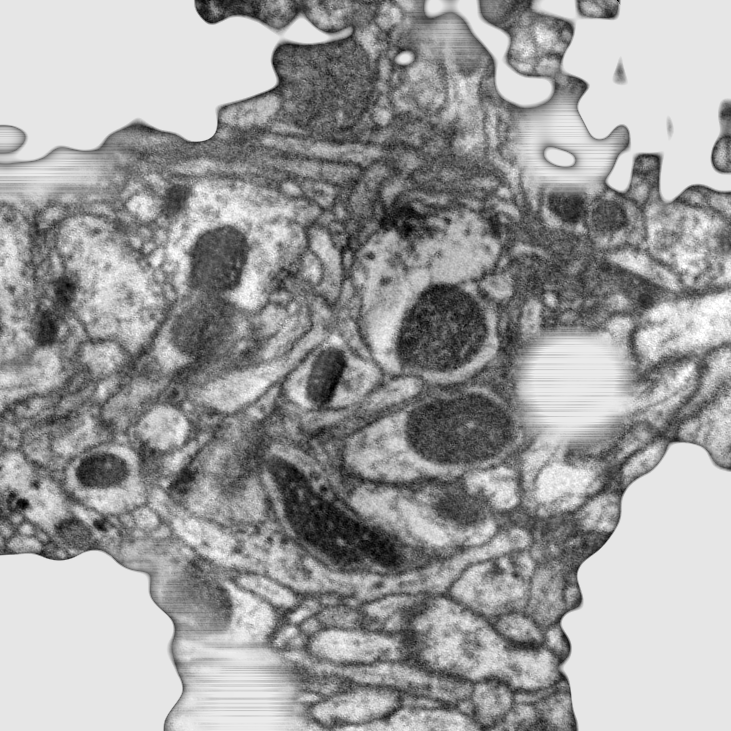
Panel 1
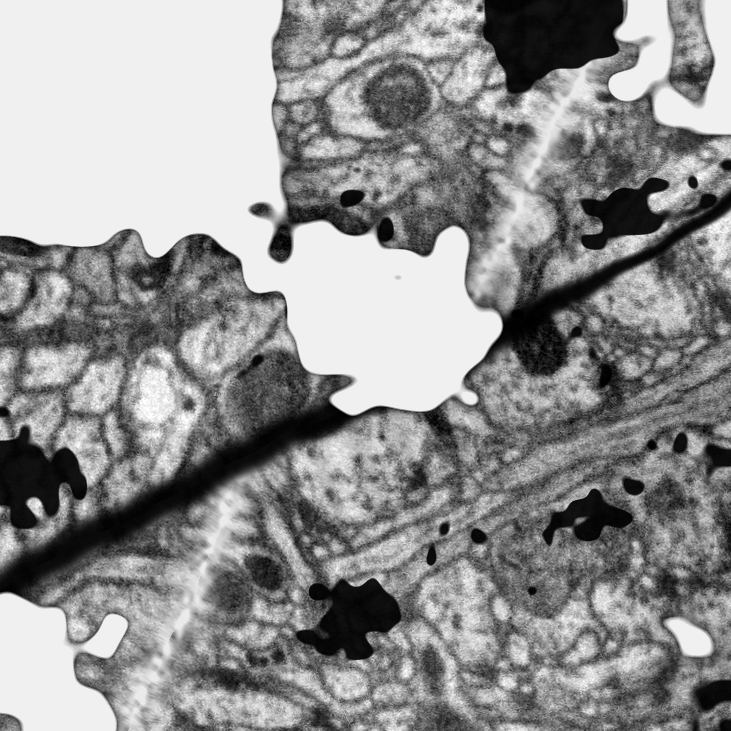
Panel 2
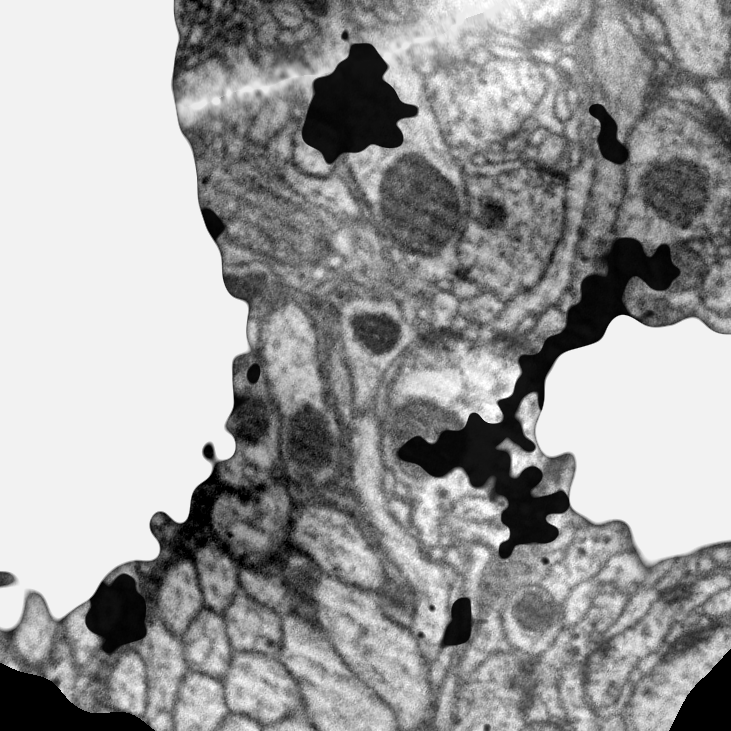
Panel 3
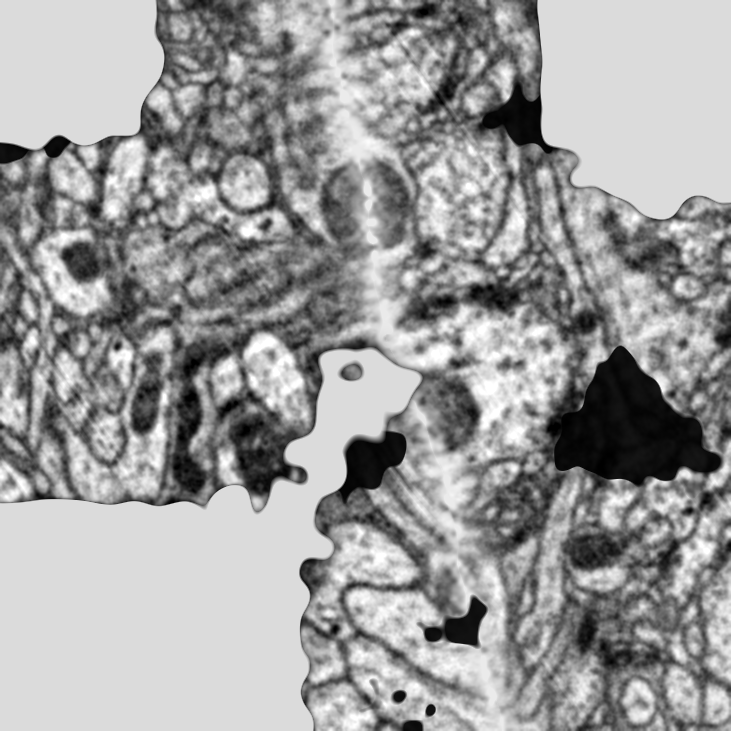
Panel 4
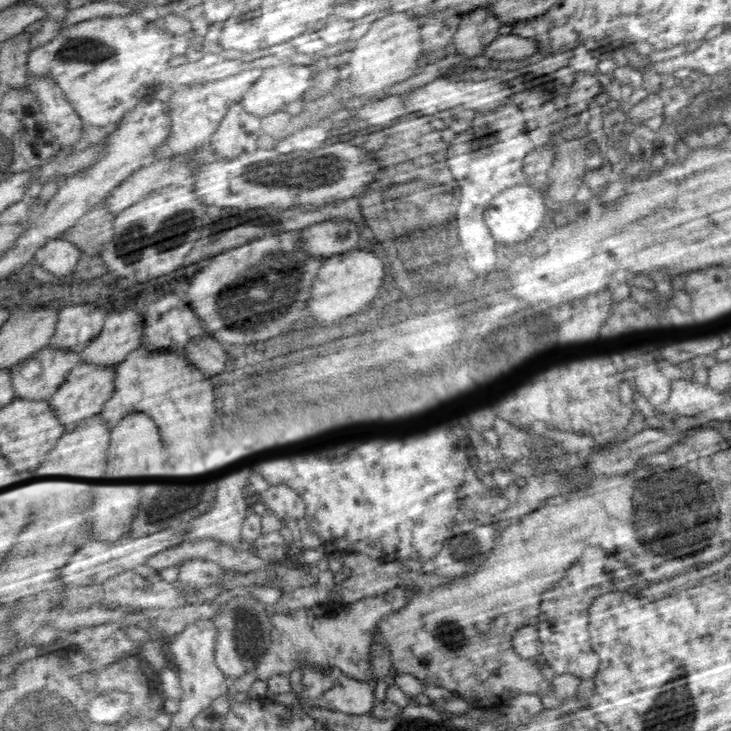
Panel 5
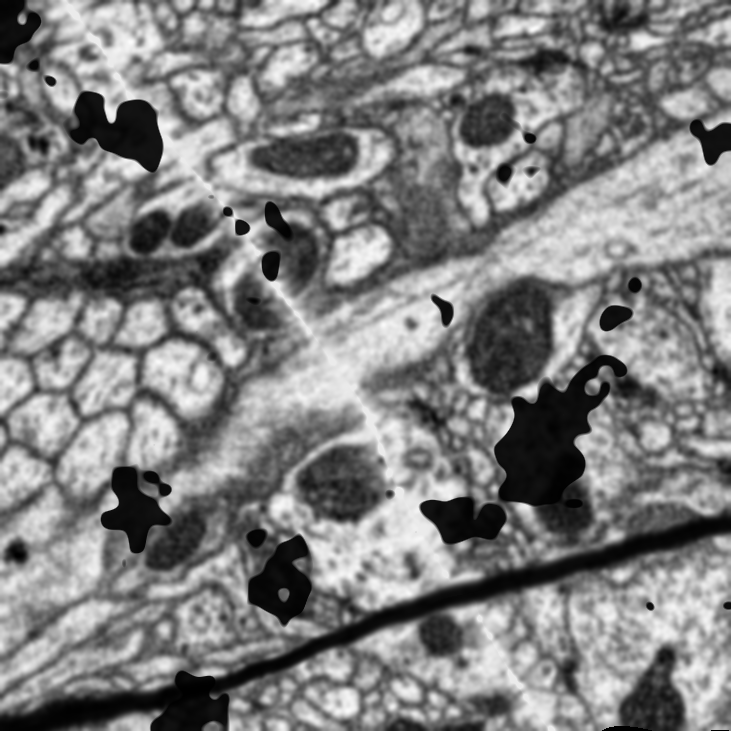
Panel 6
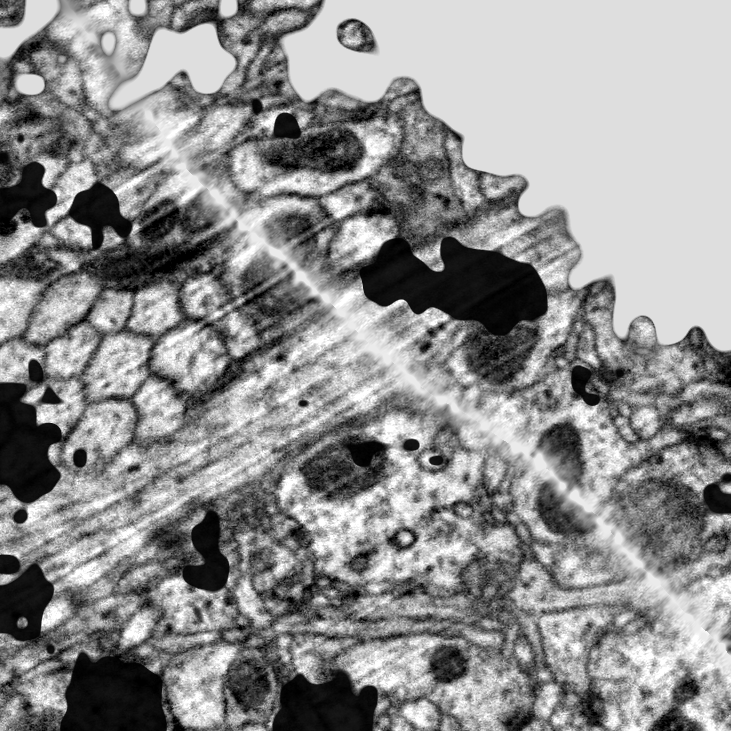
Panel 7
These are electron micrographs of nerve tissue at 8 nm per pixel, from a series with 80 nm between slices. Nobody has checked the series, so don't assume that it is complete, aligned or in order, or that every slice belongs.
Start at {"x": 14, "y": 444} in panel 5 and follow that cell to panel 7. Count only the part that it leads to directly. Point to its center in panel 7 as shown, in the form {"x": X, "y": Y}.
{"x": 53, "y": 408}

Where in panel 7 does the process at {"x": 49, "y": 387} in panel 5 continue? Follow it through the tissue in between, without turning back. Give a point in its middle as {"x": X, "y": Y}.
{"x": 67, "y": 357}

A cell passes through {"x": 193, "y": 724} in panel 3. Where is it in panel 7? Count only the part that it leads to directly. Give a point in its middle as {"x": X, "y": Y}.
{"x": 16, "y": 366}

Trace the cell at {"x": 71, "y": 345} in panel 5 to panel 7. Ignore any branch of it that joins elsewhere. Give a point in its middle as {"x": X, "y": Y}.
{"x": 110, "y": 313}

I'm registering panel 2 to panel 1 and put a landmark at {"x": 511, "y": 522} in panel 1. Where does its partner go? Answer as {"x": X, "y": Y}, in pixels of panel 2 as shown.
{"x": 165, "y": 335}

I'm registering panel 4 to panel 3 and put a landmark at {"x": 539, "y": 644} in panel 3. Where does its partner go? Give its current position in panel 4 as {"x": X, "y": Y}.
{"x": 601, "y": 581}

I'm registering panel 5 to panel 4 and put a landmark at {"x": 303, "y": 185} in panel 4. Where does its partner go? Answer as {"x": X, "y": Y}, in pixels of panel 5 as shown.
{"x": 527, "y": 282}

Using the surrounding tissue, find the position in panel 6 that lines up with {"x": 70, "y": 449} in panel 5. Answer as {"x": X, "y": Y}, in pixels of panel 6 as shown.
{"x": 86, "y": 450}

